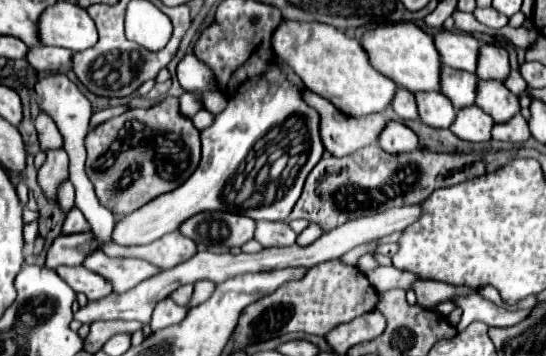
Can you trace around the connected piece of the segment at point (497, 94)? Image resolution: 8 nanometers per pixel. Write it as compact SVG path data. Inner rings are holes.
M479 80L475 104L481 110L485 110L497 124L511 120L511 116L515 116L521 110L519 98L513 92L509 92L503 82L495 80Z

